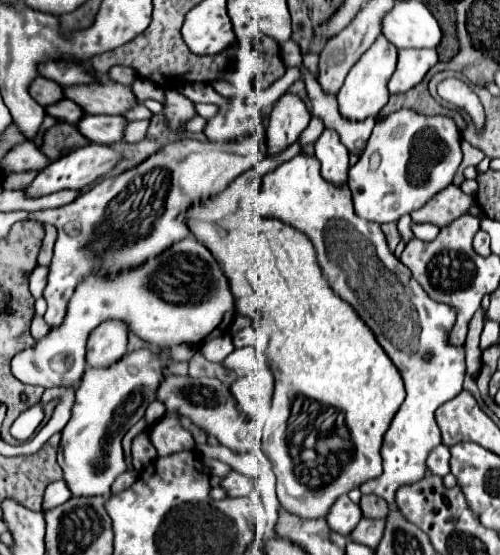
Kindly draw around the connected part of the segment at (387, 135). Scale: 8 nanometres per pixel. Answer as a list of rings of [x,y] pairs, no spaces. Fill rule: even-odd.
[[[401,109],[397,113],[387,115],[385,119],[377,119],[363,155],[349,169],[349,177],[347,177],[347,185],[353,193],[355,213],[375,223],[399,221],[401,215],[423,207],[435,193],[445,189],[453,181],[453,175],[461,165],[461,159],[463,159],[461,133],[455,121],[449,117],[423,117],[419,113]]]

